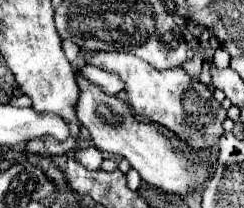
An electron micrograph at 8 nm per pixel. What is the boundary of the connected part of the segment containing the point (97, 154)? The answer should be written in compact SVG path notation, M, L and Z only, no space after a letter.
M89 147L89 149L83 149L83 151L77 151L77 161L83 165L83 167L87 167L87 169L91 169L91 171L99 171L101 169L101 163L103 163L103 153L99 151L99 149L95 149L95 147Z

